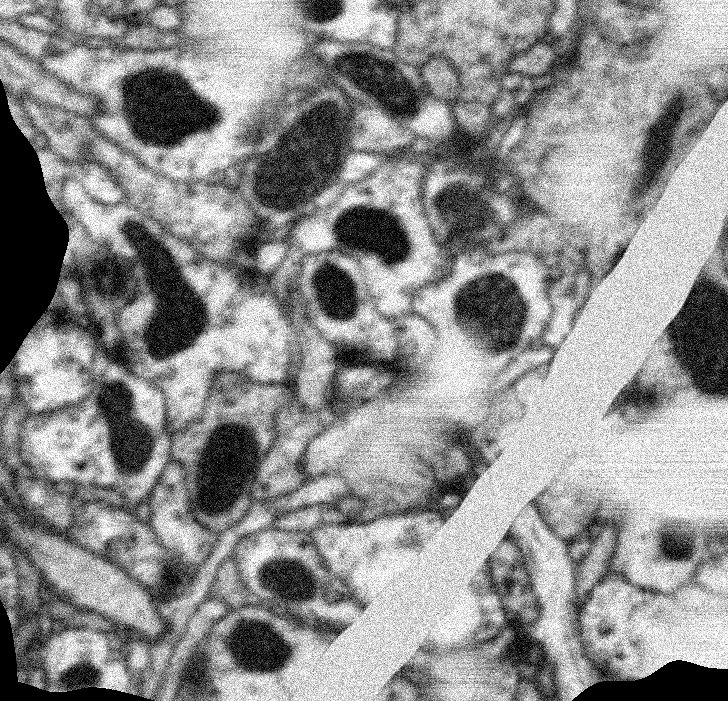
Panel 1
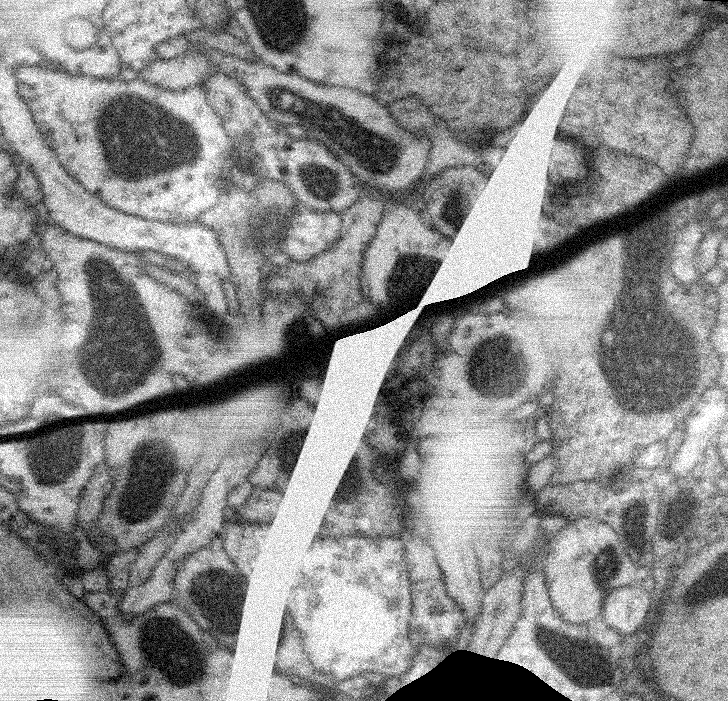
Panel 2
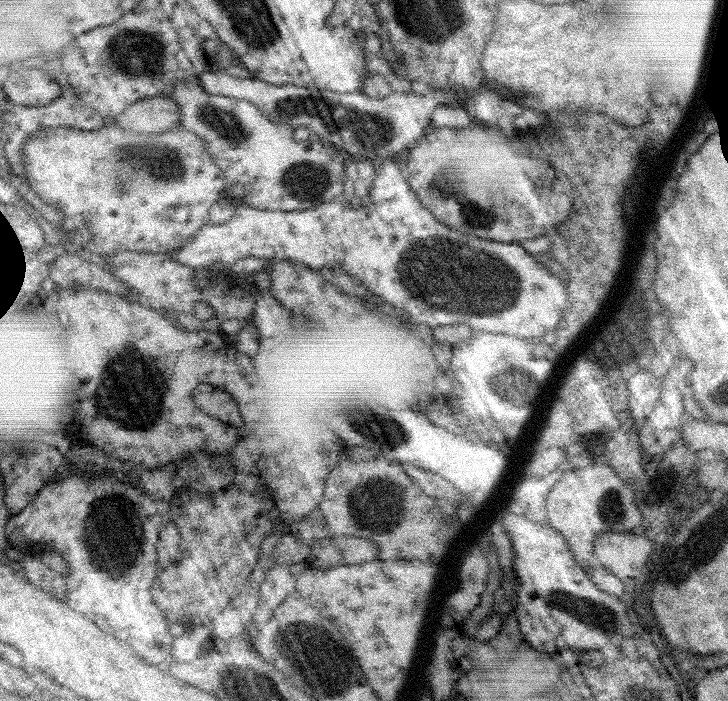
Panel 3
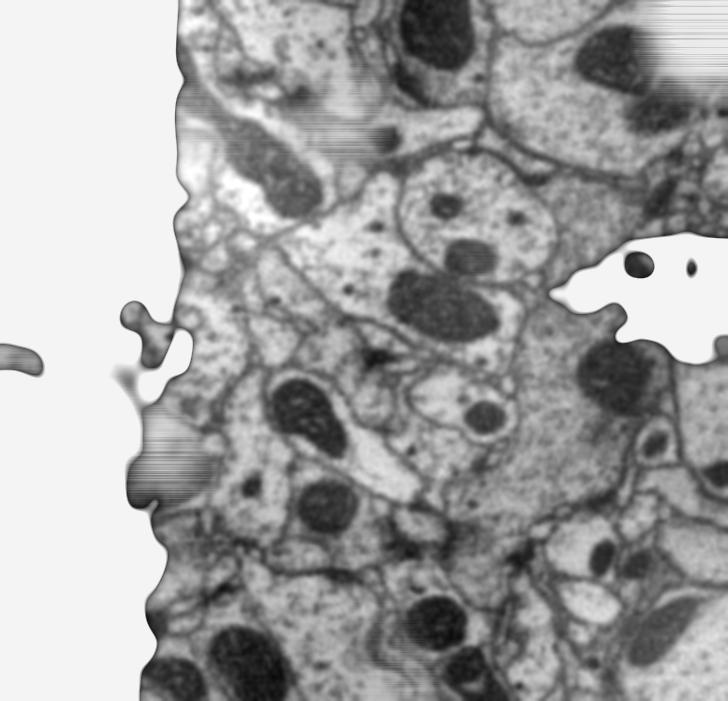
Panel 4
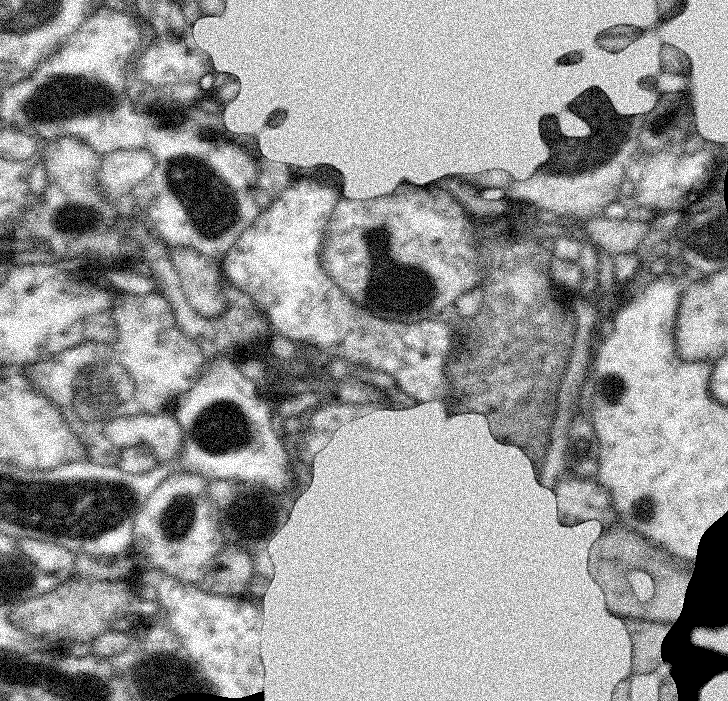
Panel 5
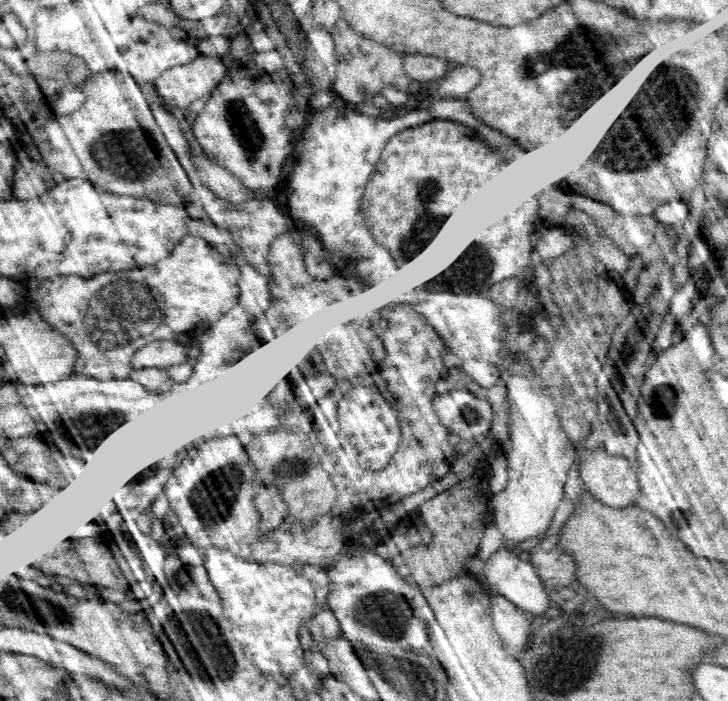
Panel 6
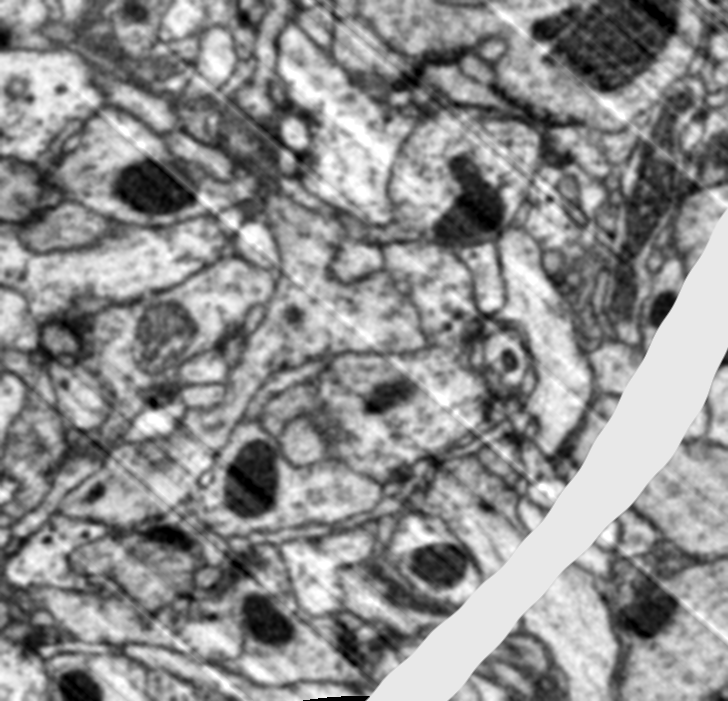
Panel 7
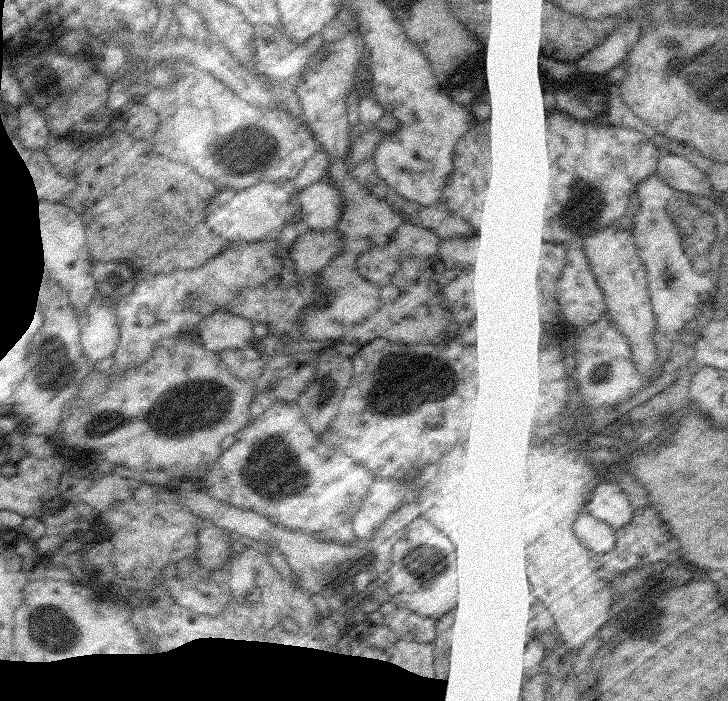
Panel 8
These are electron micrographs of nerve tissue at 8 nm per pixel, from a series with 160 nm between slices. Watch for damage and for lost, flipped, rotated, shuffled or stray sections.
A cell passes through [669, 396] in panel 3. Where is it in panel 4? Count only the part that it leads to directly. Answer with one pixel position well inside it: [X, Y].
[639, 517]

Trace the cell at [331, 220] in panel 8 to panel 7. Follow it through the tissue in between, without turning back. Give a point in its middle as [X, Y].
[257, 245]

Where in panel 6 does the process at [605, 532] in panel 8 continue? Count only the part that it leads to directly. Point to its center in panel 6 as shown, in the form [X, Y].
[511, 623]

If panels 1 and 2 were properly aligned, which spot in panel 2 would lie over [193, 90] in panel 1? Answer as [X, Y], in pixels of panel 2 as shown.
[164, 124]

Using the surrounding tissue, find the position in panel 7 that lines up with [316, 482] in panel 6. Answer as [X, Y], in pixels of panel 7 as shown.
[349, 439]

